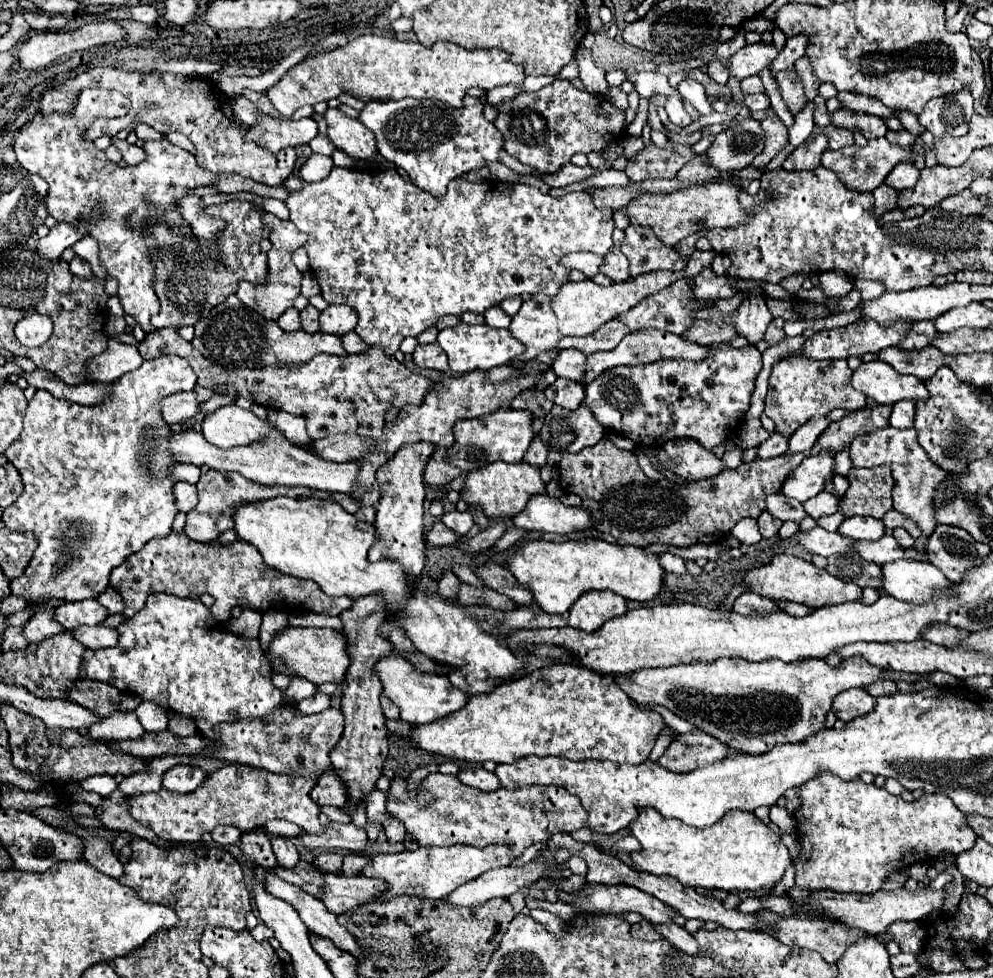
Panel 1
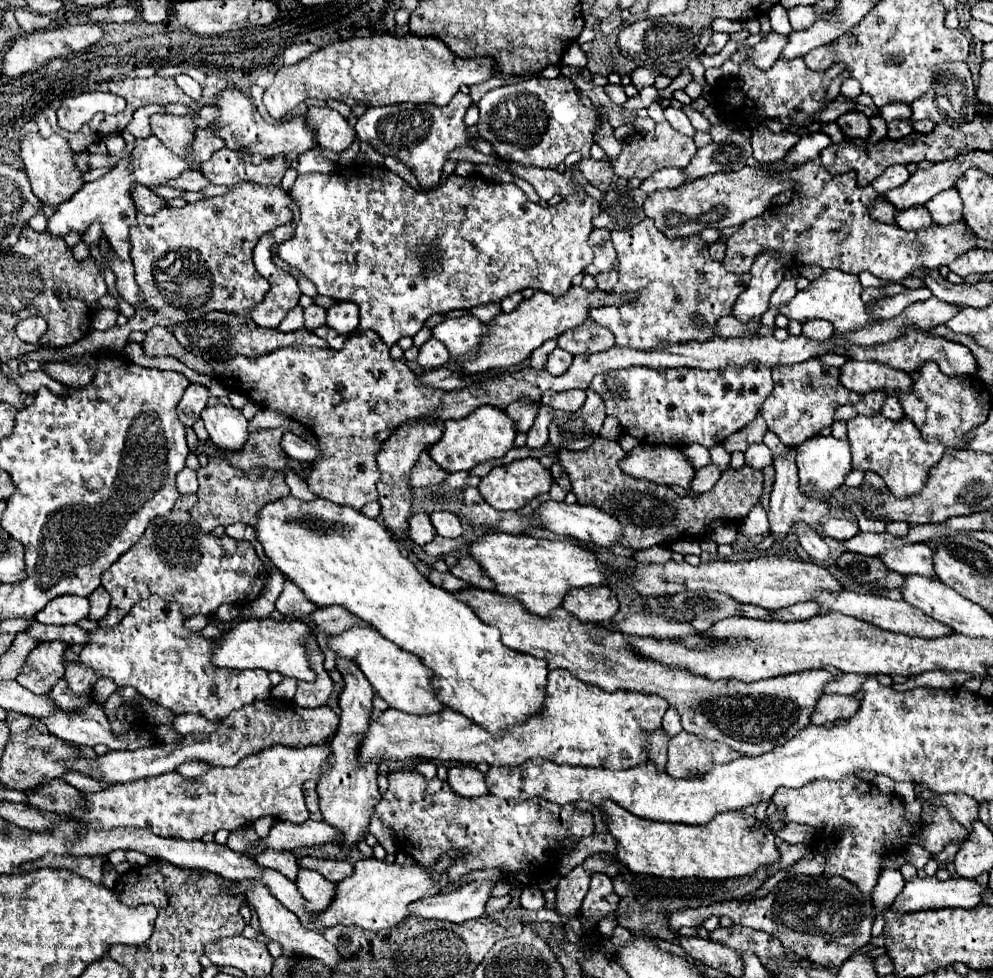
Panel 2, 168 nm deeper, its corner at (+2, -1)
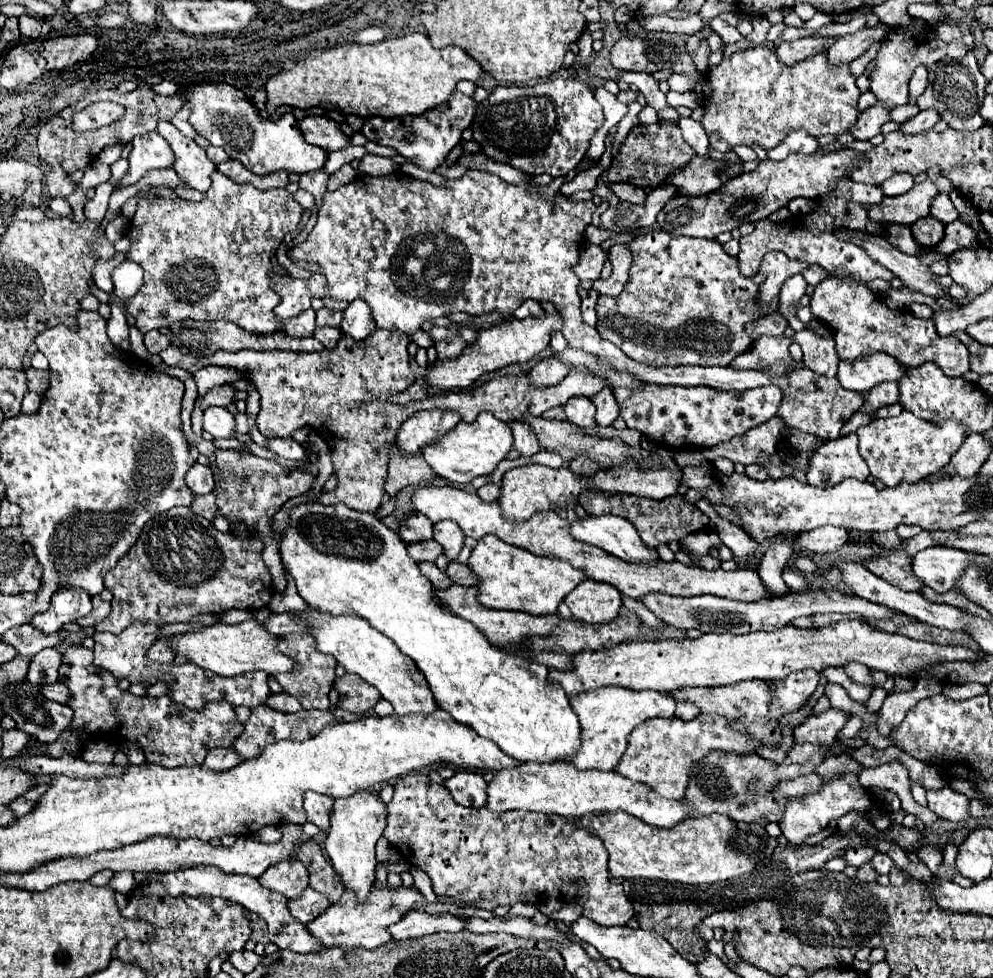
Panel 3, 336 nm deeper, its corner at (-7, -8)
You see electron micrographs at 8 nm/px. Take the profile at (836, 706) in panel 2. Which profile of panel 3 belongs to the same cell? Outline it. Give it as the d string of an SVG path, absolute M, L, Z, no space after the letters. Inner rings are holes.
M827 709L821 715L807 717L801 725L795 727L795 743L813 743L813 745L833 745L837 733L847 723L847 713L839 709Z

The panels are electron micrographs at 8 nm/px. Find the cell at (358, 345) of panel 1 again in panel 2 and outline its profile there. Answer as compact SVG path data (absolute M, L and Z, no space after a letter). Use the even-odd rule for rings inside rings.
M320 326L320 328L316 328L314 332L316 332L318 336L322 336L322 338L330 344L330 348L334 348L334 350L342 350L342 346L344 346L344 342L346 342L346 338L348 338L348 336L338 334L336 330L332 330L332 328L328 328L328 326Z

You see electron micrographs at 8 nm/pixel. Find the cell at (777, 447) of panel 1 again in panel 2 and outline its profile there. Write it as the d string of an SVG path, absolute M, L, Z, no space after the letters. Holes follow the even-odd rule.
M752 444L746 452L746 464L756 468L756 470L762 470L766 466L772 466L774 464L774 456L772 456L772 450L766 446L766 444Z

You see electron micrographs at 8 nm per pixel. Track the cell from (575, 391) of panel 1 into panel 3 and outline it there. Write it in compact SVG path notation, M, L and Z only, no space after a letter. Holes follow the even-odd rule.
M573 397L565 403L565 413L567 413L567 421L583 427L583 429L591 429L595 427L595 407L591 403L591 399L587 397Z

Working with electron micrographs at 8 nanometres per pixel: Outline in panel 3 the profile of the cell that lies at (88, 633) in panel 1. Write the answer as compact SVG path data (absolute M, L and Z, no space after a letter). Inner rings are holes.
M29 623L21 625L21 627L13 627L9 629L3 637L3 643L13 645L17 649L19 655L25 657L33 657L37 655L37 651L45 649L45 647L55 647L57 643L61 643L61 635L53 633L53 635L41 635L37 629L33 629Z

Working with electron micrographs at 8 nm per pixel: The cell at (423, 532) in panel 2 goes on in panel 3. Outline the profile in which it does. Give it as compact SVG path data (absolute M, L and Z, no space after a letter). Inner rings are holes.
M411 511L403 521L399 521L399 537L405 543L415 543L415 541L427 541L433 535L433 523L425 519L425 515Z

